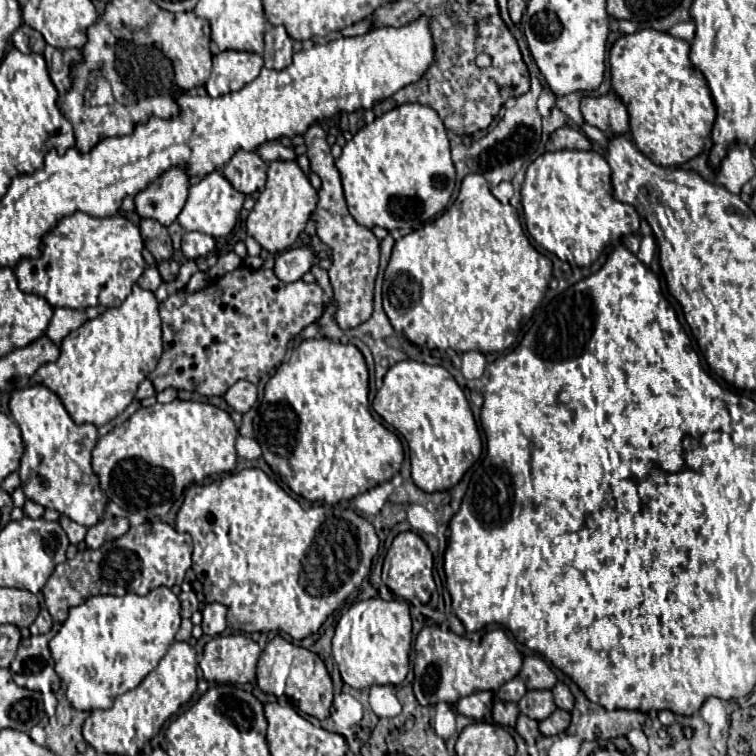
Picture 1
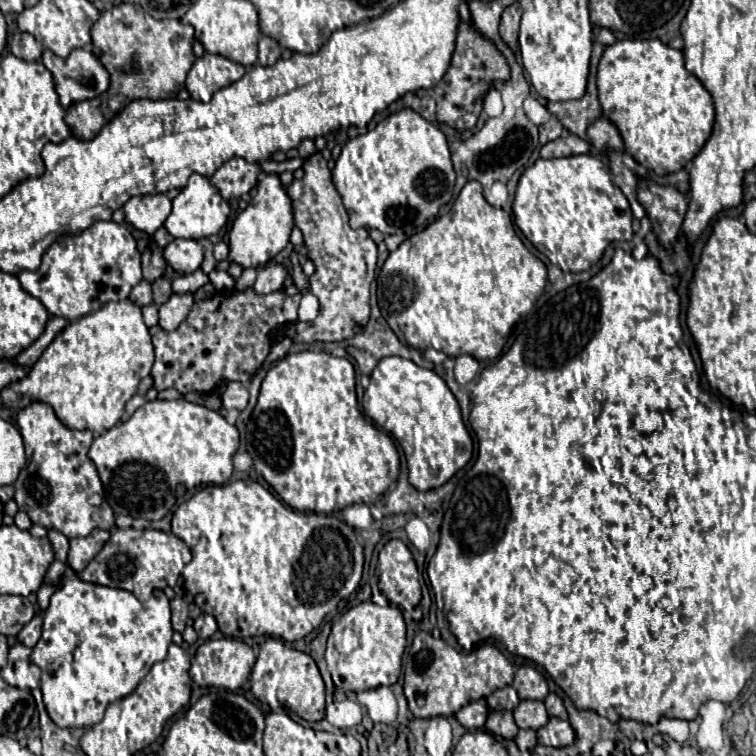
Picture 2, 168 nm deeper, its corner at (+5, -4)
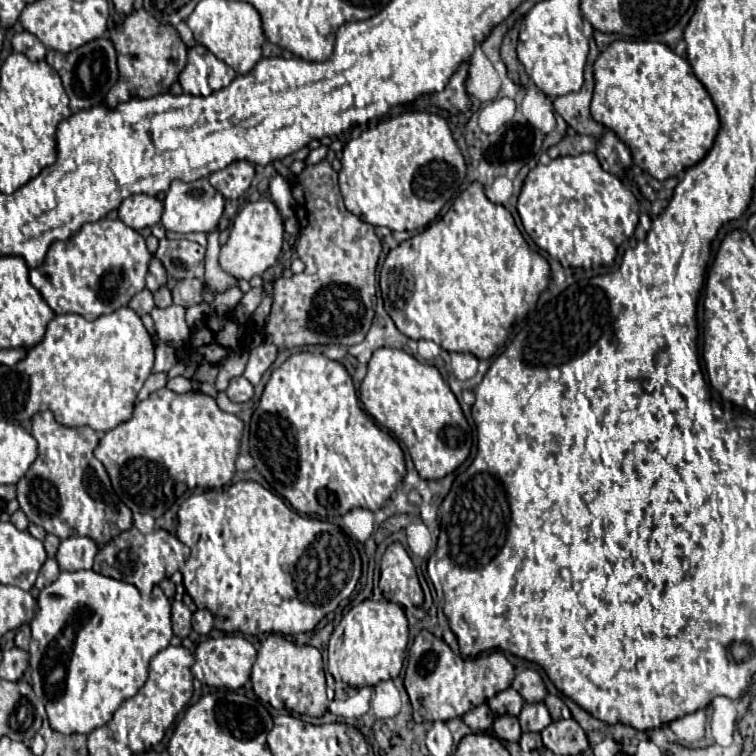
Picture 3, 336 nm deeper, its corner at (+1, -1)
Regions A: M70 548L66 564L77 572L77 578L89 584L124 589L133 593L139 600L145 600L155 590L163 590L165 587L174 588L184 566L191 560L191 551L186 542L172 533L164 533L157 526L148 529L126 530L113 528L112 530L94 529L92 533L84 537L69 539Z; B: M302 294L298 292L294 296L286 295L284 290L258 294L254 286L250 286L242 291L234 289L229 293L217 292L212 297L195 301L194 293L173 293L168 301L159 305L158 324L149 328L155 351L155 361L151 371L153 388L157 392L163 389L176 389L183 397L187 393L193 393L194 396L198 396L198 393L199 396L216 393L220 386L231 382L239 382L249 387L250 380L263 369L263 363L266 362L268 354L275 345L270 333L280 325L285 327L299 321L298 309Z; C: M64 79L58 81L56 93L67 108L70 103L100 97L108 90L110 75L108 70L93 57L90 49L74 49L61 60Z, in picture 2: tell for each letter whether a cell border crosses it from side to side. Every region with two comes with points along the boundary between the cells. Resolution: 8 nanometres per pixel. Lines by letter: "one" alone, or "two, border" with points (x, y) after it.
A: two, border (111, 530), (99, 551), (77, 572)
B: two, border (194, 300), (187, 314), (172, 330), (165, 330), (157, 324)
C: one

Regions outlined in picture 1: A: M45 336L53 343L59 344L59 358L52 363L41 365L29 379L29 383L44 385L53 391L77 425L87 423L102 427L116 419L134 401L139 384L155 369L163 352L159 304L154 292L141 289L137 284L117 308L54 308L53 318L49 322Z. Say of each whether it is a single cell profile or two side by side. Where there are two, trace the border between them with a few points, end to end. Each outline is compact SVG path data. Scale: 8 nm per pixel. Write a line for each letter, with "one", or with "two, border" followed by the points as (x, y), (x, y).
A: two, border (106, 308), (93, 318), (83, 322), (57, 343)

